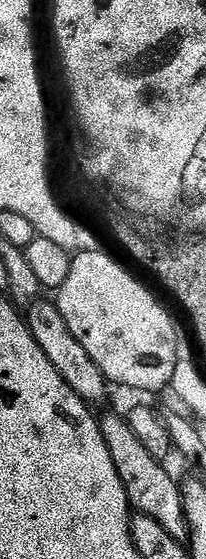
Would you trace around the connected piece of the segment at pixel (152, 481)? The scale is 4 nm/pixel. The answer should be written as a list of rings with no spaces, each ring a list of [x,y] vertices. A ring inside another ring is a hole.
[[[108,413],[99,418],[100,430],[106,439],[106,447],[110,447],[110,459],[114,459],[114,467],[118,467],[118,475],[126,487],[128,504],[141,517],[154,519],[154,523],[166,527],[166,531],[181,543],[188,540],[188,524],[184,514],[184,494],[181,486],[163,468],[161,461],[154,459],[146,447],[142,447],[138,435],[130,431],[127,420],[116,413]]]

